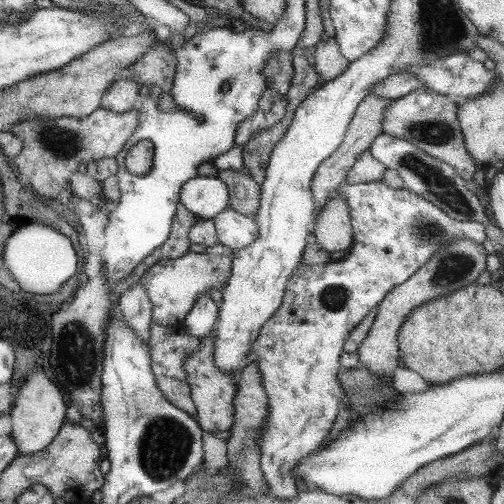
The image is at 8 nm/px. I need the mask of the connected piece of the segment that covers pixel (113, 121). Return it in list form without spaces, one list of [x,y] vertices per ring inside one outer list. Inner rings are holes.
[[[99,108],[83,118],[33,117],[15,121],[8,131],[22,140],[22,147],[9,161],[29,188],[54,200],[70,186],[70,176],[77,171],[77,164],[87,164],[99,158],[113,158],[121,151],[124,142],[135,130],[137,119],[138,110],[131,109],[117,114]]]

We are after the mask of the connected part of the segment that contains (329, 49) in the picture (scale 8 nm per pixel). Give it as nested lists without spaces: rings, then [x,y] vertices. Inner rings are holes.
[[[333,38],[326,42],[319,42],[313,54],[313,68],[320,83],[330,81],[339,76],[348,65],[348,60],[339,54],[339,48]]]

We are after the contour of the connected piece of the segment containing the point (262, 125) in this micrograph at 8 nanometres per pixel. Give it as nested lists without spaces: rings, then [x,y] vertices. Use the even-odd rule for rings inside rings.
[[[266,88],[253,116],[242,120],[235,131],[234,144],[242,147],[266,128],[277,124],[285,114],[286,97]]]

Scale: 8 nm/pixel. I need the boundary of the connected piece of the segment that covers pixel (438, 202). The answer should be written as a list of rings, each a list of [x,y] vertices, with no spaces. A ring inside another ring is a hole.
[[[383,132],[371,141],[368,151],[371,156],[385,166],[396,170],[402,178],[402,184],[409,192],[422,196],[427,202],[439,207],[449,218],[459,222],[480,222],[485,224],[485,213],[480,201],[472,192],[466,190],[464,181],[459,178],[452,166],[425,154],[410,142],[393,138]]]

